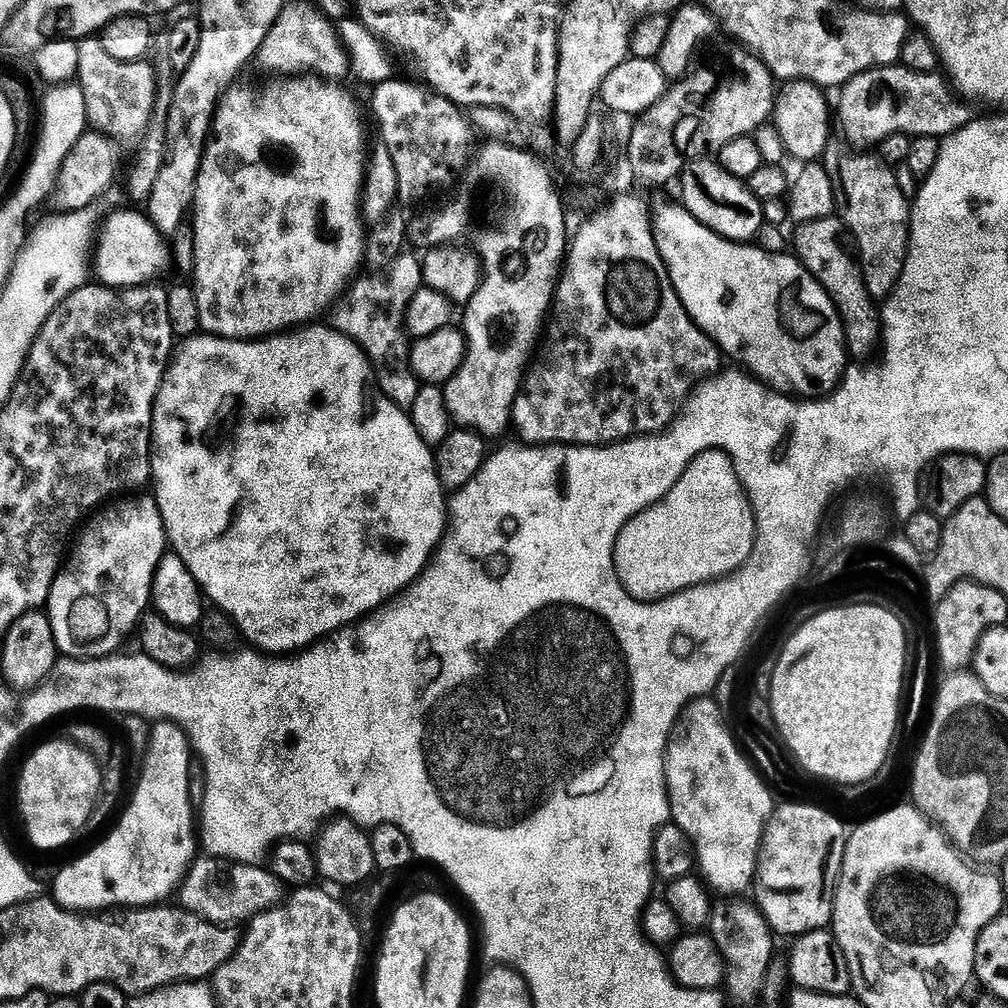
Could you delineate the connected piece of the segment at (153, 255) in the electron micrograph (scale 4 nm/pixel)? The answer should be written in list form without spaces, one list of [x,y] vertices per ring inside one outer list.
[[[132,211],[136,212],[116,212],[108,221],[105,219],[100,241],[94,244],[95,279],[112,290],[139,288],[142,284],[155,281],[156,275],[170,264],[170,246],[165,237],[160,235],[143,211]]]

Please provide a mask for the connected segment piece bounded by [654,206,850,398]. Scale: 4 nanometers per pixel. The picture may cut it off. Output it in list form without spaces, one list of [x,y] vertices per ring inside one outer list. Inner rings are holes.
[[[683,206],[664,208],[658,214],[656,212],[654,216],[654,231],[656,233],[656,245],[660,251],[664,268],[668,272],[669,278],[672,279],[672,285],[678,294],[678,298],[682,302],[682,306],[688,311],[692,321],[711,338],[716,344],[716,347],[720,349],[721,353],[723,353],[727,359],[729,356],[730,359],[737,360],[737,362],[741,364],[737,364],[741,369],[747,370],[755,379],[759,380],[761,384],[768,385],[773,392],[778,392],[781,396],[790,396],[793,398],[824,398],[835,392],[836,385],[844,378],[845,368],[849,367],[850,364],[850,353],[844,339],[844,327],[838,318],[838,314],[834,310],[834,302],[830,302],[826,290],[822,290],[822,286],[800,265],[795,255],[776,255],[774,253],[765,252],[759,246],[735,244],[733,240],[722,238],[718,234],[714,234],[714,230],[702,226],[702,222],[698,222],[698,218],[691,216]]]

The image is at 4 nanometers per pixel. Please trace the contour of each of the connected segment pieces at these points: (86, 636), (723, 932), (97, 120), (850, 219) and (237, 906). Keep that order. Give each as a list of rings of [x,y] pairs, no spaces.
[[[148,494],[124,498],[119,502],[109,503],[103,510],[97,511],[79,533],[67,557],[66,566],[61,567],[60,573],[56,575],[56,581],[52,583],[46,611],[52,620],[57,649],[65,657],[76,658],[83,653],[88,658],[103,658],[119,653],[120,643],[132,631],[132,635],[137,631],[138,625],[149,611],[152,579],[158,562],[164,557],[166,537],[162,514],[155,499],[151,495],[144,495]]]
[[[734,904],[713,909],[708,927],[709,936],[718,946],[725,961],[724,988],[727,989],[730,998],[738,996],[739,1005],[743,1000],[750,1000],[754,996],[764,970],[774,962],[774,934],[759,909],[749,904]]]
[[[81,39],[78,43],[78,70],[76,76],[80,89],[86,98],[89,125],[95,126],[100,132],[111,134],[117,139],[126,136],[140,138],[149,131],[149,124],[153,119],[155,110],[156,96],[155,76],[151,63],[127,64],[126,62],[118,62],[118,58],[114,58],[114,54],[110,54],[110,50],[106,50],[103,39]]]
[[[848,156],[840,164],[840,176],[838,172],[838,184],[842,189],[842,200],[848,203],[848,209],[842,213],[842,219],[846,225],[847,231],[852,232],[852,236],[856,239],[856,244],[860,247],[860,252],[858,251],[858,263],[861,272],[863,272],[863,280],[866,282],[867,292],[870,293],[875,300],[884,300],[891,295],[891,292],[896,287],[897,282],[900,280],[900,275],[904,269],[904,263],[908,257],[908,230],[910,227],[910,200],[909,197],[904,197],[904,188],[900,185],[900,180],[898,177],[892,173],[892,168],[884,160],[879,160],[876,156]]]
[[[200,858],[189,868],[178,889],[178,904],[212,924],[236,926],[239,920],[251,921],[253,916],[279,905],[284,891],[286,888],[282,881],[260,864],[234,864],[219,858]]]

